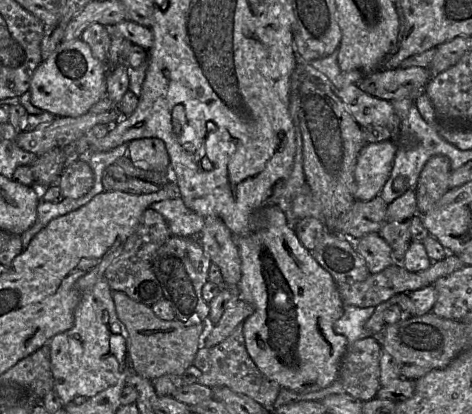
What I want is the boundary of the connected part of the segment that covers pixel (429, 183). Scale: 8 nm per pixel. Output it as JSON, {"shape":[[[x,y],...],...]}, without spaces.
{"shape":[[[435,155],[429,158],[414,189],[418,214],[428,212],[449,190],[451,173],[452,169],[448,157]]]}

